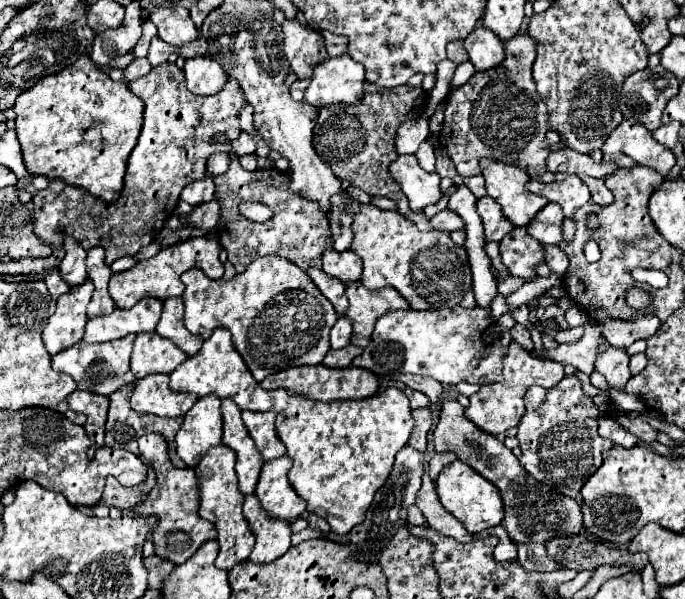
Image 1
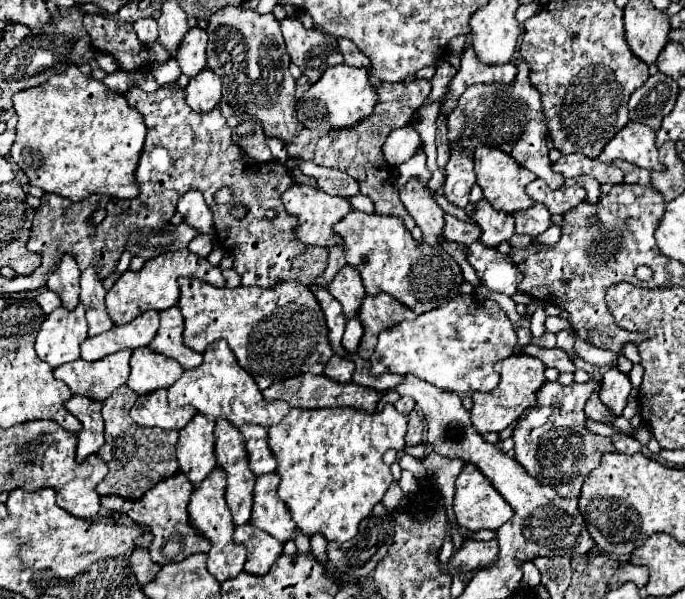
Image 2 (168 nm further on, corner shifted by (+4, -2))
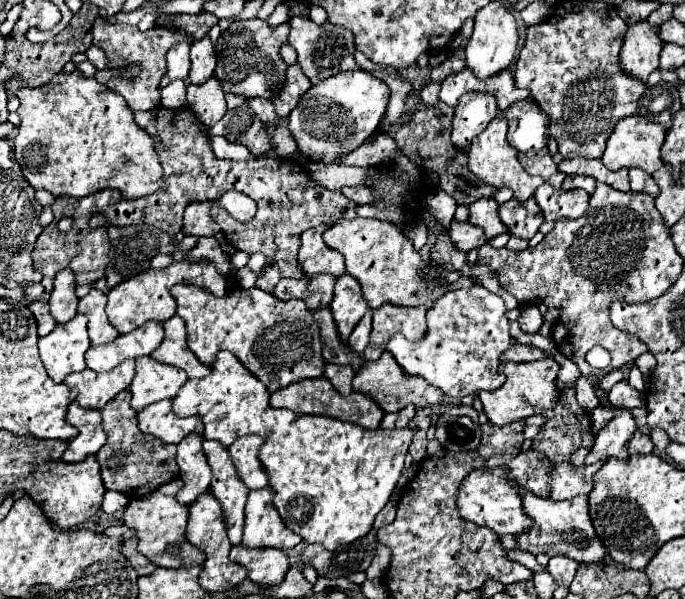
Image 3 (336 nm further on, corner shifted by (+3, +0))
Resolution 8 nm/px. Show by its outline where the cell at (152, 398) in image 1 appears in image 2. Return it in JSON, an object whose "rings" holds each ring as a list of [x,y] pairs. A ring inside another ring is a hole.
{"rings":[[[164,388],[138,396],[136,404],[130,410],[130,416],[136,424],[156,426],[156,428],[164,428],[164,430],[184,428],[192,420],[194,414],[196,414],[196,408],[192,408],[192,406],[172,408],[166,400]]]}

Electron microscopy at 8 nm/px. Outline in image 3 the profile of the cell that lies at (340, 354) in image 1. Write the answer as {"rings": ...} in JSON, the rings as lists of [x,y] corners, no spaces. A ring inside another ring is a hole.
{"rings":[[[327,364],[325,366],[325,376],[333,384],[333,388],[339,394],[351,394],[351,380],[355,376],[355,370],[351,366],[337,366],[337,364]]]}

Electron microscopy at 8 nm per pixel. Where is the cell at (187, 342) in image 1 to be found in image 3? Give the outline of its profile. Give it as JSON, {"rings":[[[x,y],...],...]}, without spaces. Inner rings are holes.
{"rings":[[[173,316],[169,322],[163,324],[163,328],[165,328],[165,340],[151,354],[151,358],[161,364],[169,364],[169,366],[177,366],[177,368],[185,370],[189,378],[209,376],[211,368],[201,364],[187,346],[187,334],[185,334],[183,320],[179,316]]]}

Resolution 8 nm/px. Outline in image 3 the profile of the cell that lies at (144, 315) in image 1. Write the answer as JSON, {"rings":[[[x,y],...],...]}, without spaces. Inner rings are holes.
{"rings":[[[147,322],[133,330],[133,334],[121,334],[117,340],[105,346],[91,346],[85,354],[87,366],[97,372],[109,372],[127,358],[149,356],[163,342],[163,326]]]}

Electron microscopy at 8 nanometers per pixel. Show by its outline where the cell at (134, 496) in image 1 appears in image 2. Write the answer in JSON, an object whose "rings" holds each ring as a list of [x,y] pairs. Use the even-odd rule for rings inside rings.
{"rings":[[[124,384],[116,388],[108,400],[104,400],[102,418],[106,424],[106,430],[104,430],[106,442],[98,450],[98,456],[108,462],[108,468],[112,472],[98,484],[96,490],[100,496],[122,496],[126,500],[138,500],[156,482],[178,472],[178,462],[176,462],[178,432],[136,424],[128,416],[130,406],[134,404],[134,398],[136,398],[134,392]]]}

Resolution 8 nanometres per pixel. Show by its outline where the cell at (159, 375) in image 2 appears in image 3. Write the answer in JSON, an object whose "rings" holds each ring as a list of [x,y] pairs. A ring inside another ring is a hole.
{"rings":[[[137,358],[135,360],[135,370],[137,370],[137,374],[135,374],[135,378],[133,378],[131,386],[129,386],[129,392],[133,394],[131,408],[135,412],[141,412],[145,406],[149,406],[153,402],[159,402],[159,400],[165,400],[165,398],[173,400],[177,396],[179,388],[187,382],[185,372],[177,370],[175,366],[165,366],[161,362],[153,362],[153,358]]]}

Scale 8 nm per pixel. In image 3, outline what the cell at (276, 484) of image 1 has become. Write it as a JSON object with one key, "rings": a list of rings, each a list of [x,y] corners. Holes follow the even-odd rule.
{"rings":[[[267,486],[255,492],[249,492],[245,506],[245,530],[243,530],[243,546],[247,548],[295,548],[301,538],[285,530],[277,510],[273,510],[273,490]]]}

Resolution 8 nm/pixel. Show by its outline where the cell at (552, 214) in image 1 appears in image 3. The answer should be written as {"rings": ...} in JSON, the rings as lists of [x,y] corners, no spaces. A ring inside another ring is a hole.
{"rings":[[[533,198],[525,200],[523,204],[517,204],[515,208],[513,208],[513,200],[501,204],[499,216],[501,216],[501,222],[509,228],[509,234],[525,240],[531,240],[537,234],[539,226],[543,224],[541,208]]]}

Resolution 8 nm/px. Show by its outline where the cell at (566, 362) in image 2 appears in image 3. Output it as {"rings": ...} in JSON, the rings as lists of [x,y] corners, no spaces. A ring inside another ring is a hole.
{"rings":[[[513,344],[509,350],[505,350],[501,354],[503,362],[507,362],[507,360],[511,360],[511,362],[531,362],[531,360],[541,360],[541,358],[545,358],[543,350],[539,350],[535,346],[525,346],[525,344]]]}

